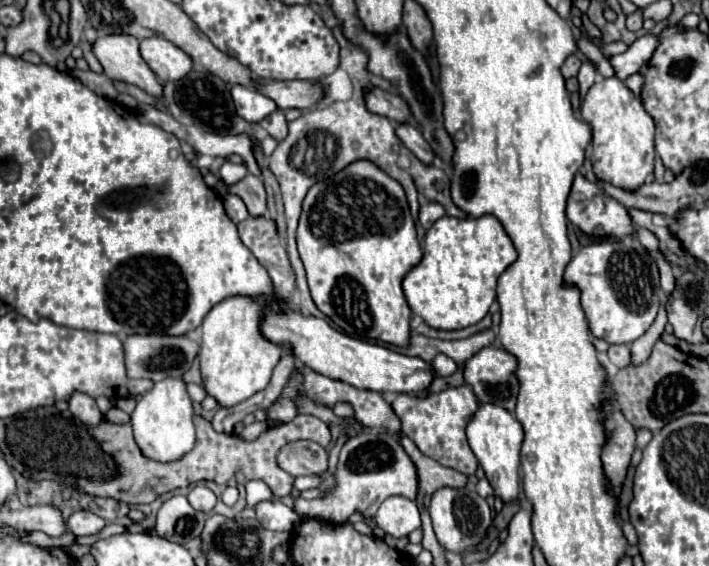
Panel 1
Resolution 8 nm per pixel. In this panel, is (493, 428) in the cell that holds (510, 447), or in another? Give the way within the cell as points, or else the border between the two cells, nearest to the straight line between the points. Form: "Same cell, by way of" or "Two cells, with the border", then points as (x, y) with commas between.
Same cell, by way of (509, 448), (495, 440)

